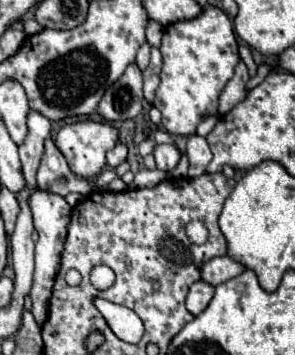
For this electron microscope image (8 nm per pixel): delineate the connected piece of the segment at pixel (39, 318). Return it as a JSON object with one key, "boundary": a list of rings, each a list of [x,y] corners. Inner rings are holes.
{"boundary":[[[37,187],[31,194],[29,205],[34,227],[40,233],[40,239],[36,241],[36,269],[34,269],[34,285],[30,291],[30,299],[32,299],[32,315],[34,315],[36,323],[42,325],[46,321],[46,313],[48,313],[48,305],[50,305],[50,297],[52,297],[52,285],[54,285],[54,279],[60,269],[60,255],[62,255],[72,208],[60,195],[40,191]]]}

